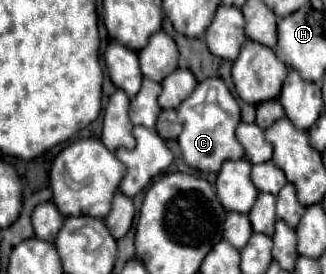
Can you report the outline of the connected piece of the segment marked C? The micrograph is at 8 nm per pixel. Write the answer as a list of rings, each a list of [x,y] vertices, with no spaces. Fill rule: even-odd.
[[[208,78],[198,84],[194,94],[180,104],[180,124],[182,134],[178,136],[178,144],[182,150],[182,158],[186,164],[200,172],[218,172],[220,164],[224,160],[242,160],[244,148],[240,148],[240,142],[236,140],[236,126],[240,124],[240,106],[234,100],[234,96],[228,92],[226,84],[220,78]],[[208,94],[214,94],[212,98]],[[208,106],[218,108],[218,114],[206,116],[206,110],[212,110]],[[226,112],[226,116],[222,116]]]

